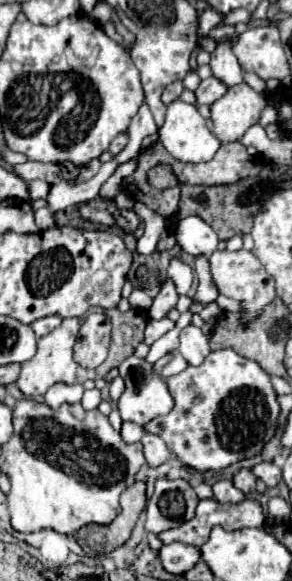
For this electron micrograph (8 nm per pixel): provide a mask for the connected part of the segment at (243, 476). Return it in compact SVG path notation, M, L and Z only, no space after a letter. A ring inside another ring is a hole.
M240 469L236 475L234 475L234 485L244 493L244 495L252 495L256 493L256 477L252 471L248 469Z

